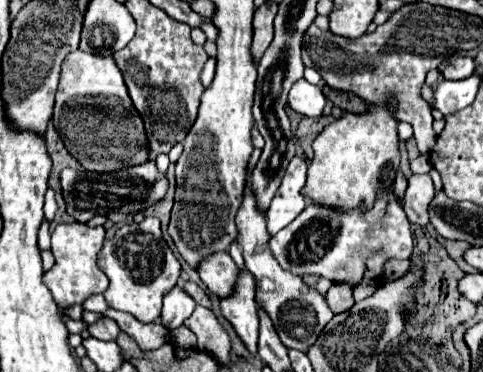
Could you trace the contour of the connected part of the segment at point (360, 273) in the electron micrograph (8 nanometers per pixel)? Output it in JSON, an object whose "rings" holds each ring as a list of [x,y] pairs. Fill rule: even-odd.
{"rings":[[[389,188],[379,194],[377,204],[367,212],[337,212],[317,204],[307,204],[307,208],[287,228],[271,238],[269,246],[277,262],[297,276],[317,274],[331,282],[353,280],[353,286],[357,286],[381,282],[383,264],[387,260],[409,260],[413,252],[413,234],[403,204],[395,198],[393,188]]]}

